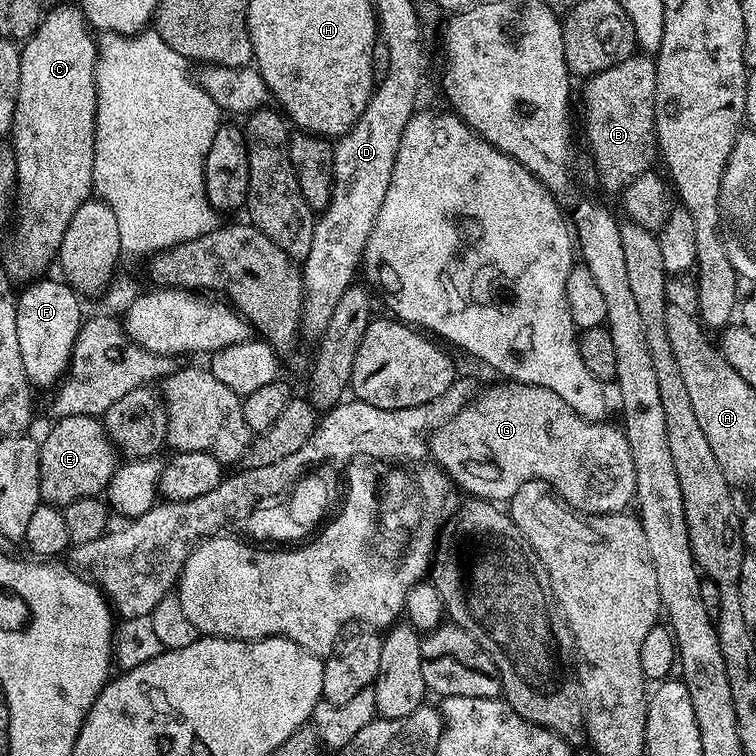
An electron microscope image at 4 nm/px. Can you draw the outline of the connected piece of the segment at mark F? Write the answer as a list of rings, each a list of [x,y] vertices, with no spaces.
[[[48,278],[33,279],[25,287],[29,288],[19,293],[16,302],[18,350],[22,350],[22,366],[26,366],[28,382],[37,389],[51,389],[63,380],[82,323],[82,300],[75,290],[63,279],[44,279]]]

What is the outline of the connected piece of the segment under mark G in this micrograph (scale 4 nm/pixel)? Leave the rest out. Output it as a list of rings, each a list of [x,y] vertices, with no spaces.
[[[496,382],[493,388],[488,388],[476,401],[465,403],[456,415],[440,425],[430,436],[430,456],[443,471],[453,485],[461,484],[468,491],[469,497],[477,500],[491,500],[493,502],[511,501],[512,495],[518,490],[518,486],[526,486],[526,482],[531,480],[547,480],[549,488],[572,509],[573,512],[583,514],[585,517],[606,516],[609,512],[623,512],[635,501],[636,479],[634,478],[634,458],[630,458],[630,442],[626,442],[626,434],[623,427],[616,428],[609,422],[593,422],[574,414],[554,390],[546,390],[540,386],[530,386],[529,384],[518,384],[515,382]]]

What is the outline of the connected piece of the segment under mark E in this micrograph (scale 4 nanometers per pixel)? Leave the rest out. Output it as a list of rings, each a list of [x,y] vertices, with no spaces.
[[[62,416],[55,421],[56,425],[40,440],[40,498],[45,504],[63,506],[70,502],[78,502],[78,498],[100,496],[96,488],[104,492],[100,484],[106,488],[110,478],[118,467],[118,449],[108,436],[103,423],[94,416]]]

